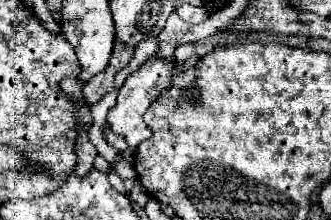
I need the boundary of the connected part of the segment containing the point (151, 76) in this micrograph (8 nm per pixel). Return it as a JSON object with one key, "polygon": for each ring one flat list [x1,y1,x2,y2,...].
{"polygon":[[152,58,148,62,144,62,134,74,130,74,124,82,124,86,120,88,118,92,118,100,116,100,116,106,108,112,108,126,114,134,122,136,128,146,136,148,142,140,148,140,152,136,150,128,146,126,146,122,142,120,144,112,148,110,148,106,158,98,160,90,166,90,170,86,170,80,172,76,176,74,176,66,172,62,172,58,166,58,166,60,158,60,158,58]]}

